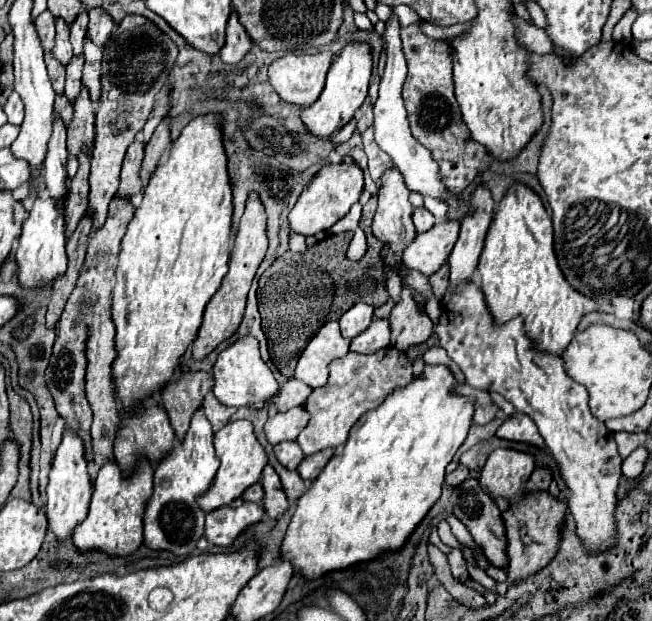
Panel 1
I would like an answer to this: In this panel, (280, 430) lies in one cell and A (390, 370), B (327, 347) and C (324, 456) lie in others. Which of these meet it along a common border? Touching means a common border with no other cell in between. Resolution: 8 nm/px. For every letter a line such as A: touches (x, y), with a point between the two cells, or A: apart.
A: touches (306, 424)
B: apart
C: apart

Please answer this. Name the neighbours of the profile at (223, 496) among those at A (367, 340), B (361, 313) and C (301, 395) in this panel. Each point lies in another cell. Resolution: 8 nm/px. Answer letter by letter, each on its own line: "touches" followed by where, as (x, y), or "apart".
A: apart
B: apart
C: apart

